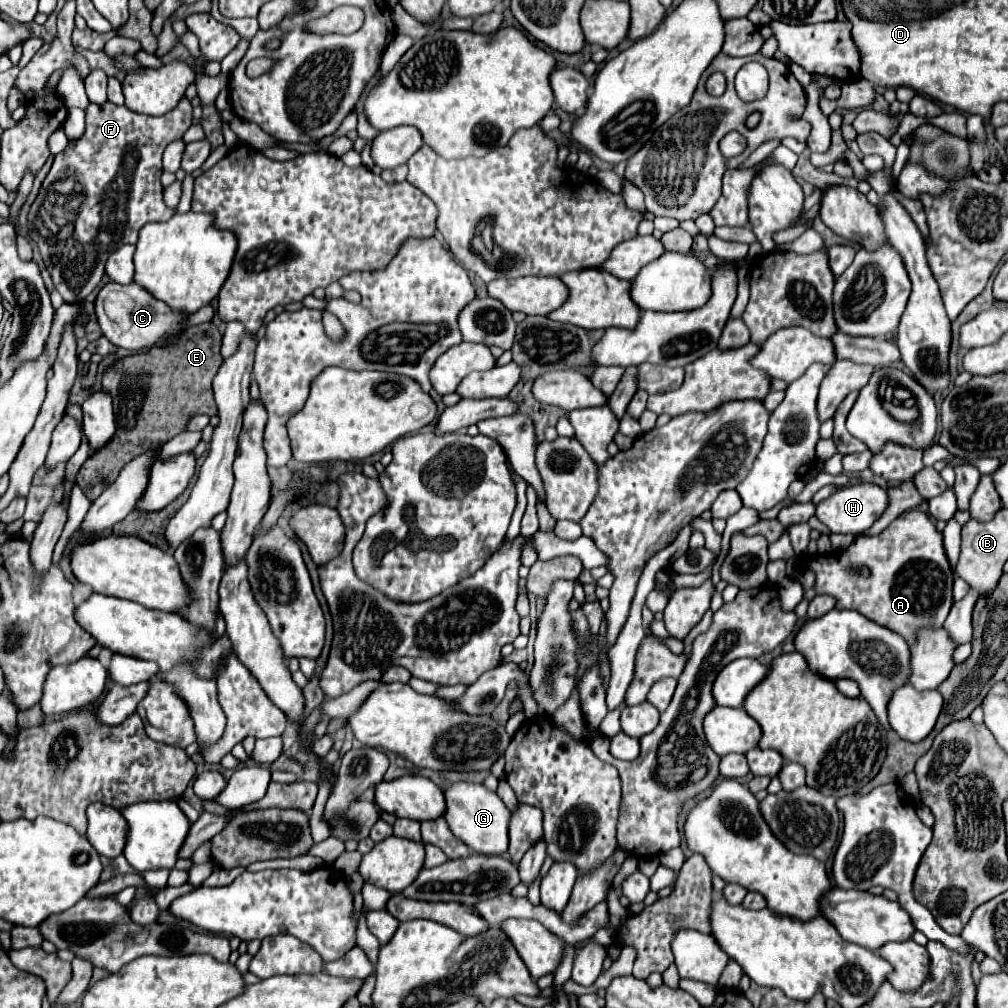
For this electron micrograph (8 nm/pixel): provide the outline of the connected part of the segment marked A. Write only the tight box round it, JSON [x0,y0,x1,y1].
[807,509,953,643]

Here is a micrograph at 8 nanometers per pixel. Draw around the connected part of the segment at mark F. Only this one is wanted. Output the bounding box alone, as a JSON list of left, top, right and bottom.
[43,97,191,303]

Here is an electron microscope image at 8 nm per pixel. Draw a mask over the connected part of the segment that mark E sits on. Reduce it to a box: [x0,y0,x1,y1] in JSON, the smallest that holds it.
[77,323,223,501]

